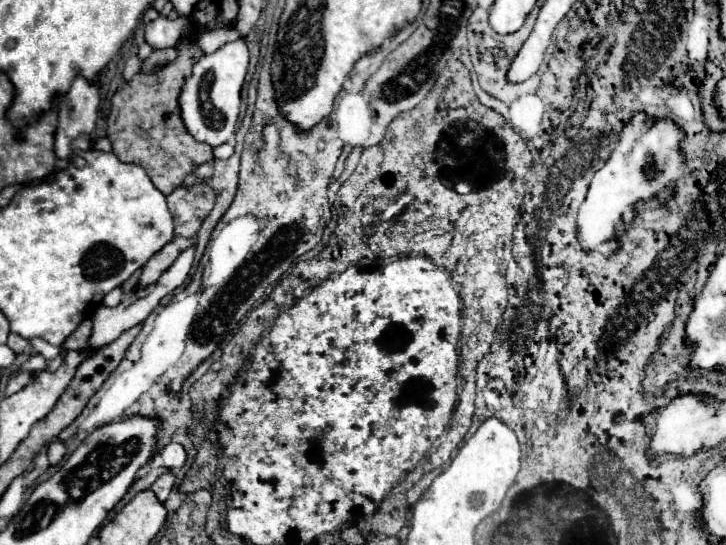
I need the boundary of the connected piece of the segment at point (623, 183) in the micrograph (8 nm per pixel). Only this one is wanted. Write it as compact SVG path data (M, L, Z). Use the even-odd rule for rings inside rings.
M644 113L632 115L630 123L622 129L620 141L616 151L610 155L606 165L596 171L586 201L582 203L578 211L578 241L584 249L594 249L604 253L606 257L616 251L614 235L622 233L622 215L630 211L632 205L636 205L642 199L650 199L656 195L662 187L674 185L684 169L682 153L678 151L678 143L684 139L684 131L674 125L672 121L664 119L654 127ZM652 161L658 167L658 173L654 179L648 179L644 175L644 165Z

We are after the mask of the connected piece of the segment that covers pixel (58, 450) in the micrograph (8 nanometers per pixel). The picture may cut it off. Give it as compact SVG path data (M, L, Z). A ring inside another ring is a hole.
M54 441L54 443L50 443L48 449L46 449L46 455L48 455L50 465L58 465L58 463L62 461L62 457L66 455L66 447L64 447L64 443L62 443L62 441Z

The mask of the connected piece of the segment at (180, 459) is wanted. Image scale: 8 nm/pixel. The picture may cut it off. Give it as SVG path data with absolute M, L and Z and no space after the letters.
M168 443L166 447L162 447L160 457L162 457L162 467L172 471L172 469L180 469L184 465L186 451L180 443Z

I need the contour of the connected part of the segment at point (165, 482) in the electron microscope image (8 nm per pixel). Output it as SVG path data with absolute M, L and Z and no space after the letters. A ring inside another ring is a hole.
M168 471L168 473L164 473L164 475L160 475L152 485L150 485L150 489L152 489L152 493L156 495L156 499L158 501L166 501L166 497L168 497L168 493L170 493L170 489L174 487L174 475Z

